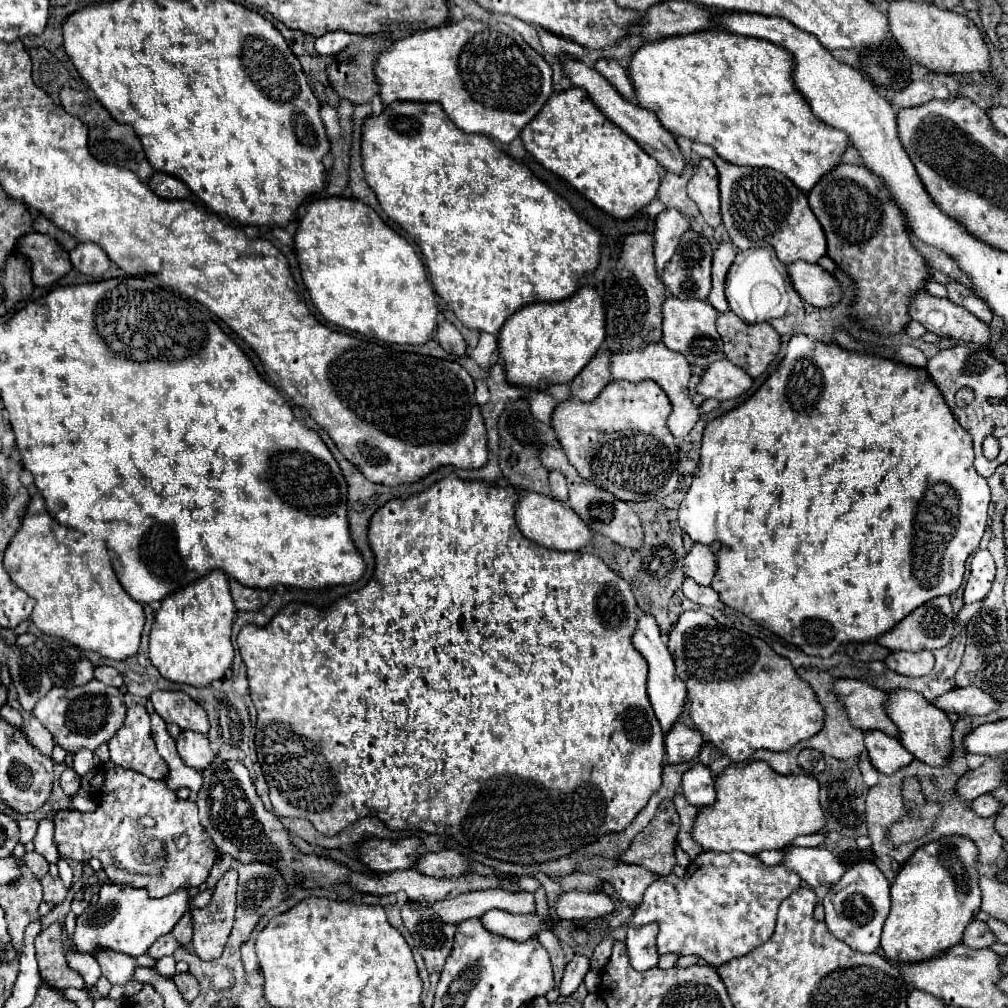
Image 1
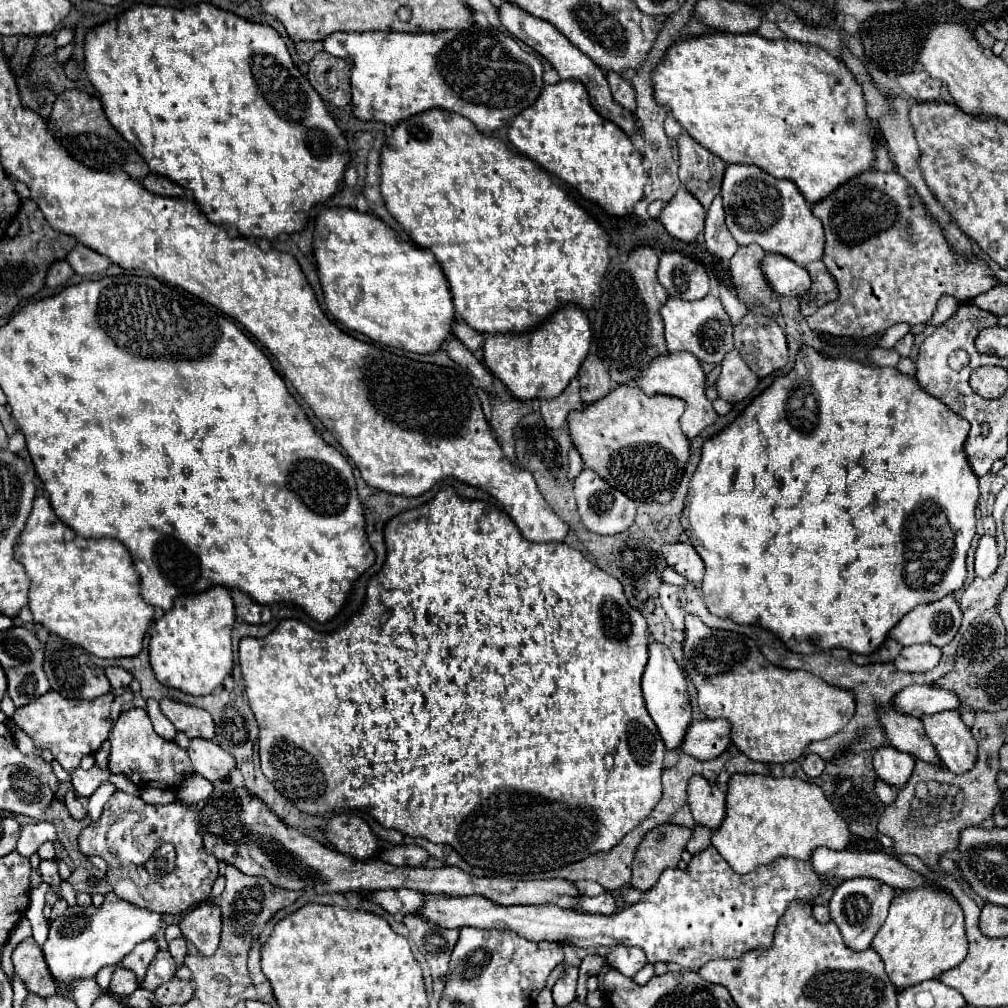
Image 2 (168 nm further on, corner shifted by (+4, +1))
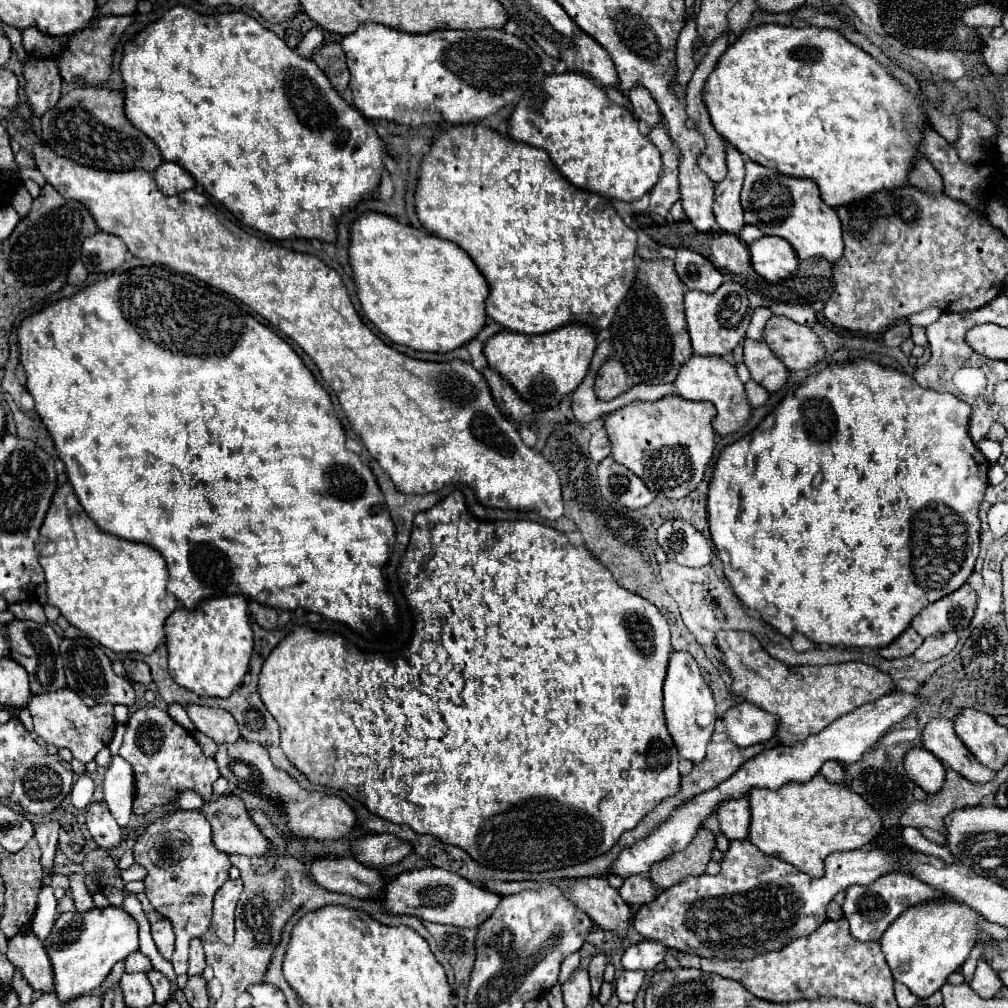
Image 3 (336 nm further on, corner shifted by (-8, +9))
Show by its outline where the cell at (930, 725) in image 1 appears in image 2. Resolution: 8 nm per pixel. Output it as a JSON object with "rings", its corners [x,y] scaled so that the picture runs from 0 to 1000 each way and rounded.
{"rings":[[[951,703],[936,705],[930,709],[920,709],[920,711],[914,711],[914,715],[916,715],[920,731],[928,739],[930,749],[938,763],[941,763],[945,767],[959,767],[961,763],[965,763],[965,759],[969,755],[969,735],[965,731],[963,723],[953,715]]]}

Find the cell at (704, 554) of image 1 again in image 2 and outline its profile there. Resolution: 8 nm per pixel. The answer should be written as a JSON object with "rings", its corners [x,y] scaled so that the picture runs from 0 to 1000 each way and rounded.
{"rings":[[[660,539],[656,543],[658,553],[664,563],[668,563],[674,570],[693,580],[699,570],[699,561],[686,539]]]}

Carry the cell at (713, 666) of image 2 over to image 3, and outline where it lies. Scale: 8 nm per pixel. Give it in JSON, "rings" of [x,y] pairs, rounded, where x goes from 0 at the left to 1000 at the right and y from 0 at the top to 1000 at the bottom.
{"rings":[[[713,626],[709,630],[711,642],[717,648],[717,662],[725,670],[725,686],[733,695],[745,697],[763,709],[771,711],[771,739],[787,741],[803,729],[814,727],[830,711],[846,703],[866,697],[886,684],[884,672],[870,662],[858,658],[834,658],[822,662],[783,662],[765,652],[753,634],[743,626]]]}

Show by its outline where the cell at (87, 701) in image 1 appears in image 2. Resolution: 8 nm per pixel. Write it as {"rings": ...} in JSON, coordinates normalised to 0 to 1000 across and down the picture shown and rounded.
{"rings":[[[49,686],[37,695],[19,701],[13,709],[13,715],[21,725],[25,725],[33,733],[35,741],[51,745],[55,755],[64,765],[74,765],[80,753],[84,749],[92,749],[100,741],[100,737],[108,731],[110,727],[108,701],[112,693],[114,691],[106,688],[92,695],[70,695],[70,693],[63,693],[57,686]]]}

